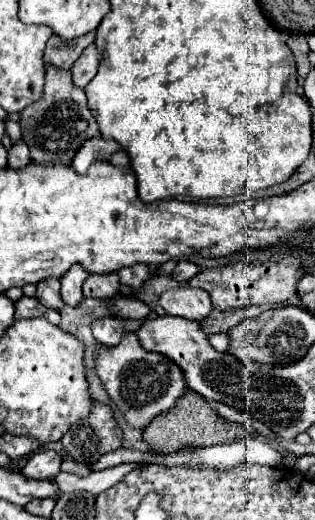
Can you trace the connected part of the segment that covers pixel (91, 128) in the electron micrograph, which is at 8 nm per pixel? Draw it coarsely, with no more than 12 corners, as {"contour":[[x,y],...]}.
{"contour":[[46,69],[20,115],[40,165],[70,165],[98,135],[72,71]]}

